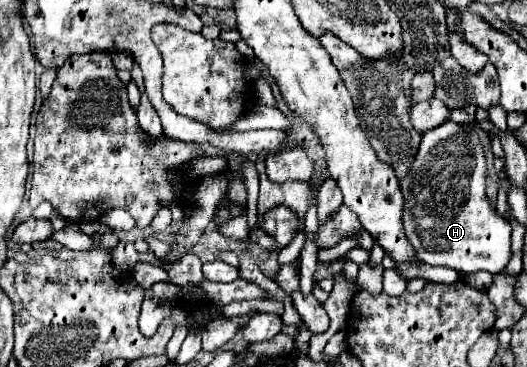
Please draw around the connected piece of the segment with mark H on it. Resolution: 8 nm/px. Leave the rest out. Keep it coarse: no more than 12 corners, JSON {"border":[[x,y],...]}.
{"border":[[445,121],[401,179],[419,261],[501,273],[481,137]]}

